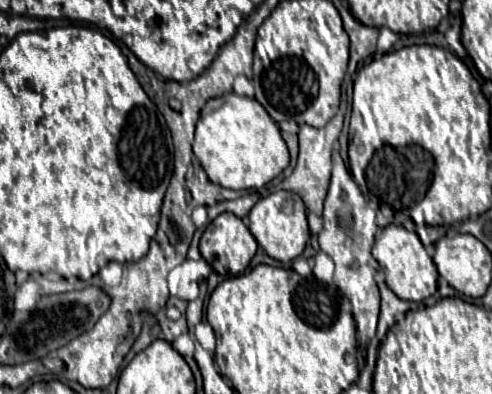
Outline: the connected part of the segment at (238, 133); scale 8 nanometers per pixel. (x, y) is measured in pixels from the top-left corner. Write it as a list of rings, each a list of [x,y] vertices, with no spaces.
[[[233,92],[205,104],[197,120],[193,152],[209,180],[231,190],[261,188],[279,176],[289,164],[289,150],[281,138],[279,126],[257,100]]]

